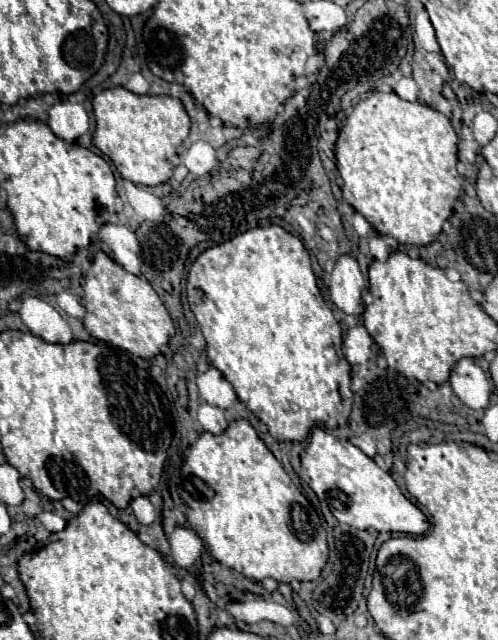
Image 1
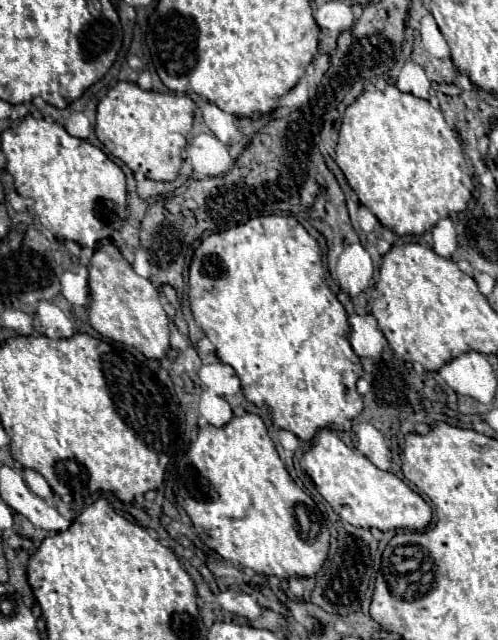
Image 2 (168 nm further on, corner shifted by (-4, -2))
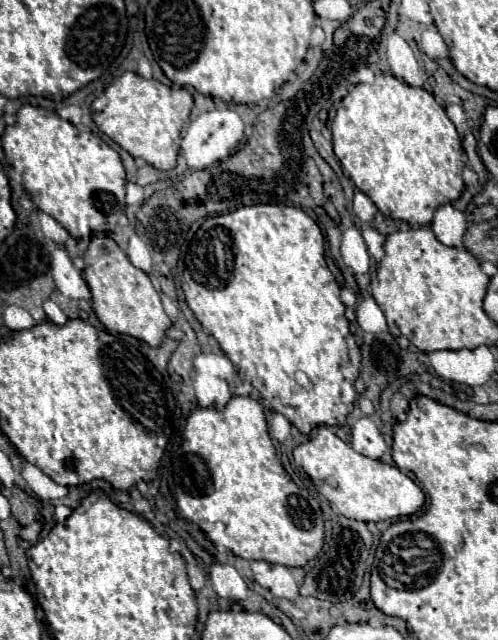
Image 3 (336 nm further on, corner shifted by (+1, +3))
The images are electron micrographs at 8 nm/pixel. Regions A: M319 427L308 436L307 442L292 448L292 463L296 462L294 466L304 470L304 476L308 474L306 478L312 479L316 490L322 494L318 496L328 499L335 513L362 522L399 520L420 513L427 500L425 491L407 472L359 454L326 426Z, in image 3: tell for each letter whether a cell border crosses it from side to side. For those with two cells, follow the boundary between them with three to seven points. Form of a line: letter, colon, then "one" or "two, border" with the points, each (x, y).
A: one

